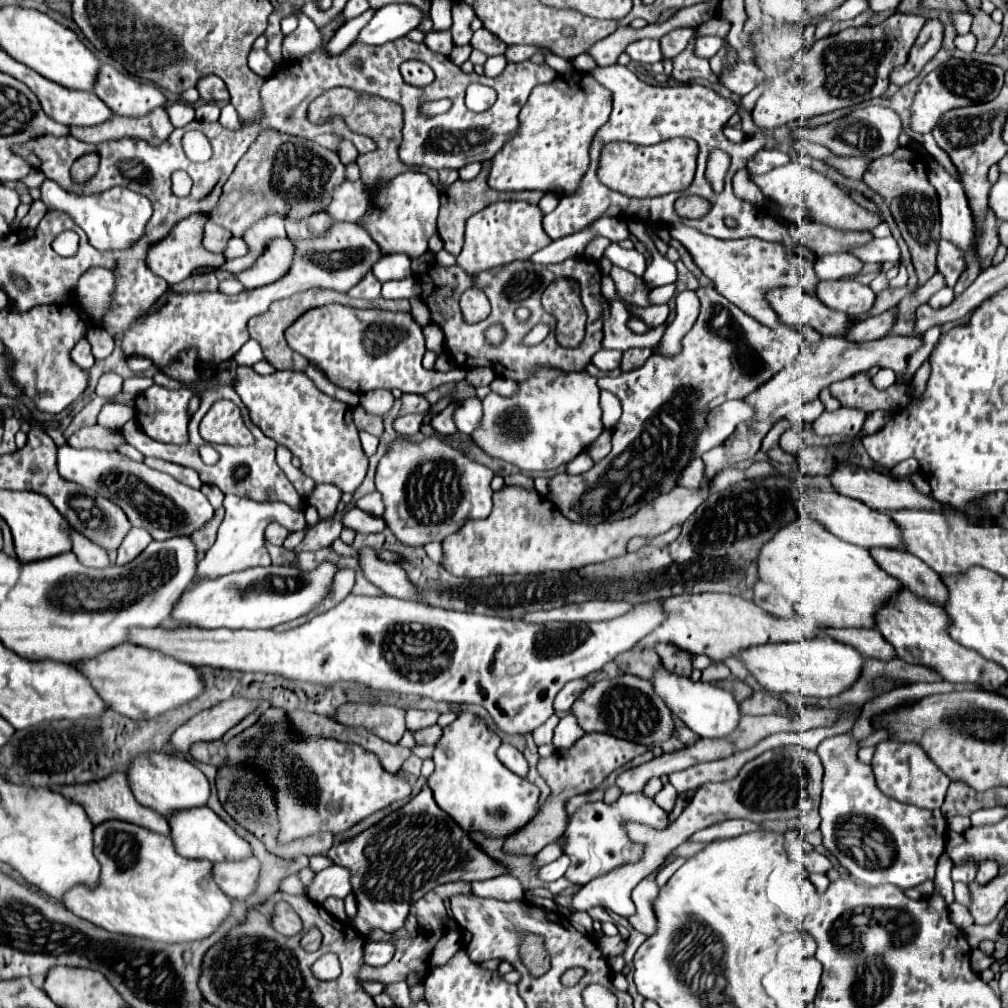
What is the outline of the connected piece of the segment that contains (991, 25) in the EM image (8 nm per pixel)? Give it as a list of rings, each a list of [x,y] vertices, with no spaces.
[[[971,9],[971,13],[975,15],[975,21],[973,21],[973,27],[971,27],[971,33],[977,37],[977,49],[979,53],[987,53],[993,43],[997,41],[999,33],[1001,33],[1001,25],[995,23],[987,13],[983,13],[981,9]]]

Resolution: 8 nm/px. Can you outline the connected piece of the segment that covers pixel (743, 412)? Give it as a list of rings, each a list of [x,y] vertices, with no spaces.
[[[727,401],[721,407],[713,409],[707,415],[707,427],[703,429],[703,435],[699,435],[699,447],[697,447],[697,457],[703,455],[705,451],[717,447],[723,443],[739,423],[749,421],[755,417],[755,407],[751,407],[747,401]]]

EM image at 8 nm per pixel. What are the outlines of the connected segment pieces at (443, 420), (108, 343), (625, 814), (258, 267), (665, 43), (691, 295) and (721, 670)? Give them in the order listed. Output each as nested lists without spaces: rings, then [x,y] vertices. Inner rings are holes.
[[[453,401],[449,407],[445,407],[441,413],[437,413],[433,419],[431,419],[431,427],[439,433],[457,433],[457,427],[455,427],[455,421],[451,419],[453,417],[453,411],[455,407],[459,405],[459,401]]]
[[[91,327],[87,331],[87,341],[93,347],[95,359],[105,359],[105,357],[109,357],[113,353],[113,345],[115,345],[113,337],[107,335],[101,327]]]
[[[643,793],[621,795],[613,805],[605,805],[599,801],[599,803],[587,803],[581,809],[577,809],[577,813],[569,817],[569,827],[565,831],[567,843],[563,851],[565,855],[571,857],[571,867],[567,869],[565,877],[571,883],[585,885],[591,879],[595,879],[595,875],[603,875],[617,865],[639,859],[641,853],[631,853],[631,839],[627,839],[627,829],[623,827],[623,823],[629,819],[631,823],[641,823],[655,829],[667,827],[667,813]]]
[[[273,239],[265,253],[255,261],[253,267],[239,273],[237,279],[247,289],[257,289],[279,281],[291,271],[295,257],[295,245],[289,239]]]
[[[675,29],[669,35],[665,35],[661,39],[661,51],[667,59],[673,59],[675,55],[679,55],[687,43],[695,37],[695,29]]]
[[[683,291],[677,295],[677,315],[673,323],[665,329],[661,339],[661,355],[675,355],[679,351],[679,341],[693,327],[699,315],[699,297],[695,291]]]
[[[713,663],[707,669],[703,669],[703,681],[719,681],[719,679],[727,679],[731,677],[731,671],[723,665],[723,663]]]

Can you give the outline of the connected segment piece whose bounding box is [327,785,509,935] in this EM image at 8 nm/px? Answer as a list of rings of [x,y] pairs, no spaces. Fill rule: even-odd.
[[[427,785],[379,825],[347,843],[335,843],[327,855],[335,865],[343,865],[351,871],[353,893],[359,907],[355,927],[363,935],[375,927],[397,931],[407,917],[407,907],[425,895],[425,889],[433,889],[447,881],[471,883],[475,879],[493,879],[509,873],[505,865],[489,857],[469,833],[435,803]]]

